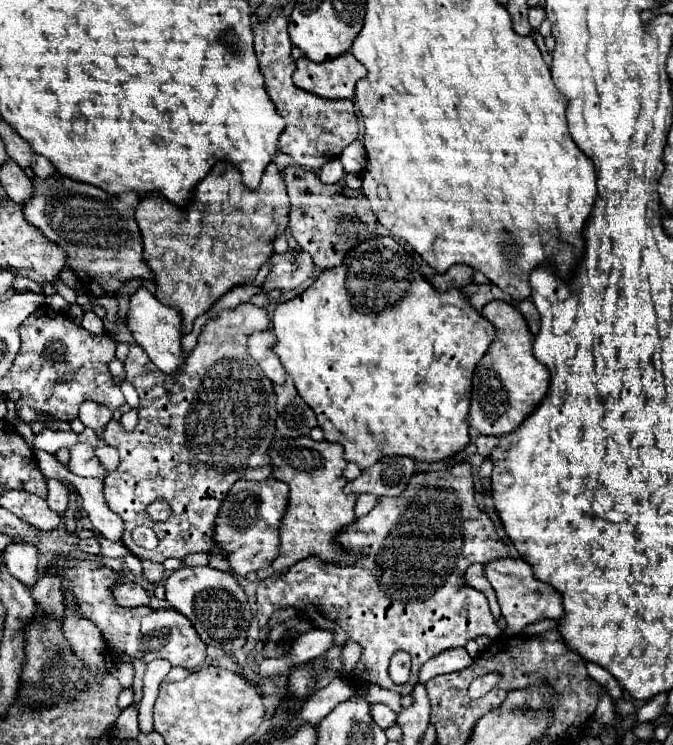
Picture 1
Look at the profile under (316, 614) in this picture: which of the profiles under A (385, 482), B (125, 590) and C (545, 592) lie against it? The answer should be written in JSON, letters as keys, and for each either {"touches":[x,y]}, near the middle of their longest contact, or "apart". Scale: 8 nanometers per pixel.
{"A":{"touches":[400,494]},"B":"apart","C":{"touches":[495,559]}}

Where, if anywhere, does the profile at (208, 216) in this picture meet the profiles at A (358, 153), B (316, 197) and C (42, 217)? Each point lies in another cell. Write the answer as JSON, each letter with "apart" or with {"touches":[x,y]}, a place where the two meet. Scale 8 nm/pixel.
{"A":"apart","B":{"touches":[288,199]},"C":{"touches":[142,241]}}

